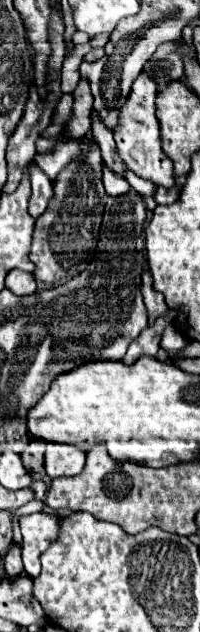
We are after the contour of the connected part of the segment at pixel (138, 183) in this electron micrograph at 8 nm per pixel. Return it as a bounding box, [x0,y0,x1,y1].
[125,169,157,196]

